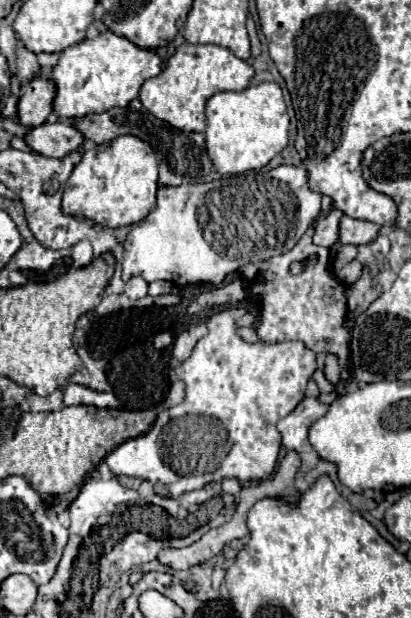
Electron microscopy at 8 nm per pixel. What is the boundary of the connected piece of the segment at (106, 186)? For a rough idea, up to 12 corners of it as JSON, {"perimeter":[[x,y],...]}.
{"perimeter":[[120,135],[84,151],[66,213],[102,227],[140,223],[156,207],[158,161]]}

